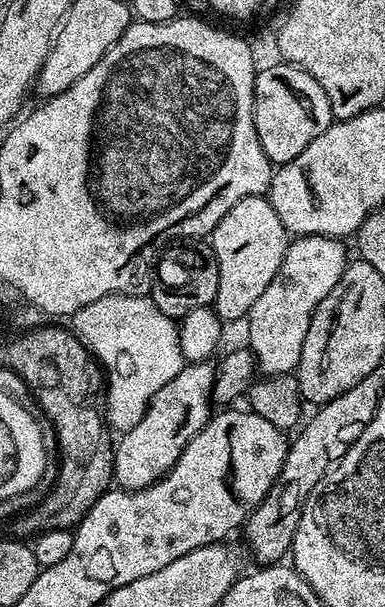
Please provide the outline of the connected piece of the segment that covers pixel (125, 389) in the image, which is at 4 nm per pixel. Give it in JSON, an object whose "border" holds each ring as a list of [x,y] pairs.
{"border":[[[137,293],[107,295],[71,316],[70,327],[100,364],[106,376],[106,422],[113,432],[134,429],[146,413],[148,403],[186,365],[180,351],[177,320],[154,306],[151,298]]]}

